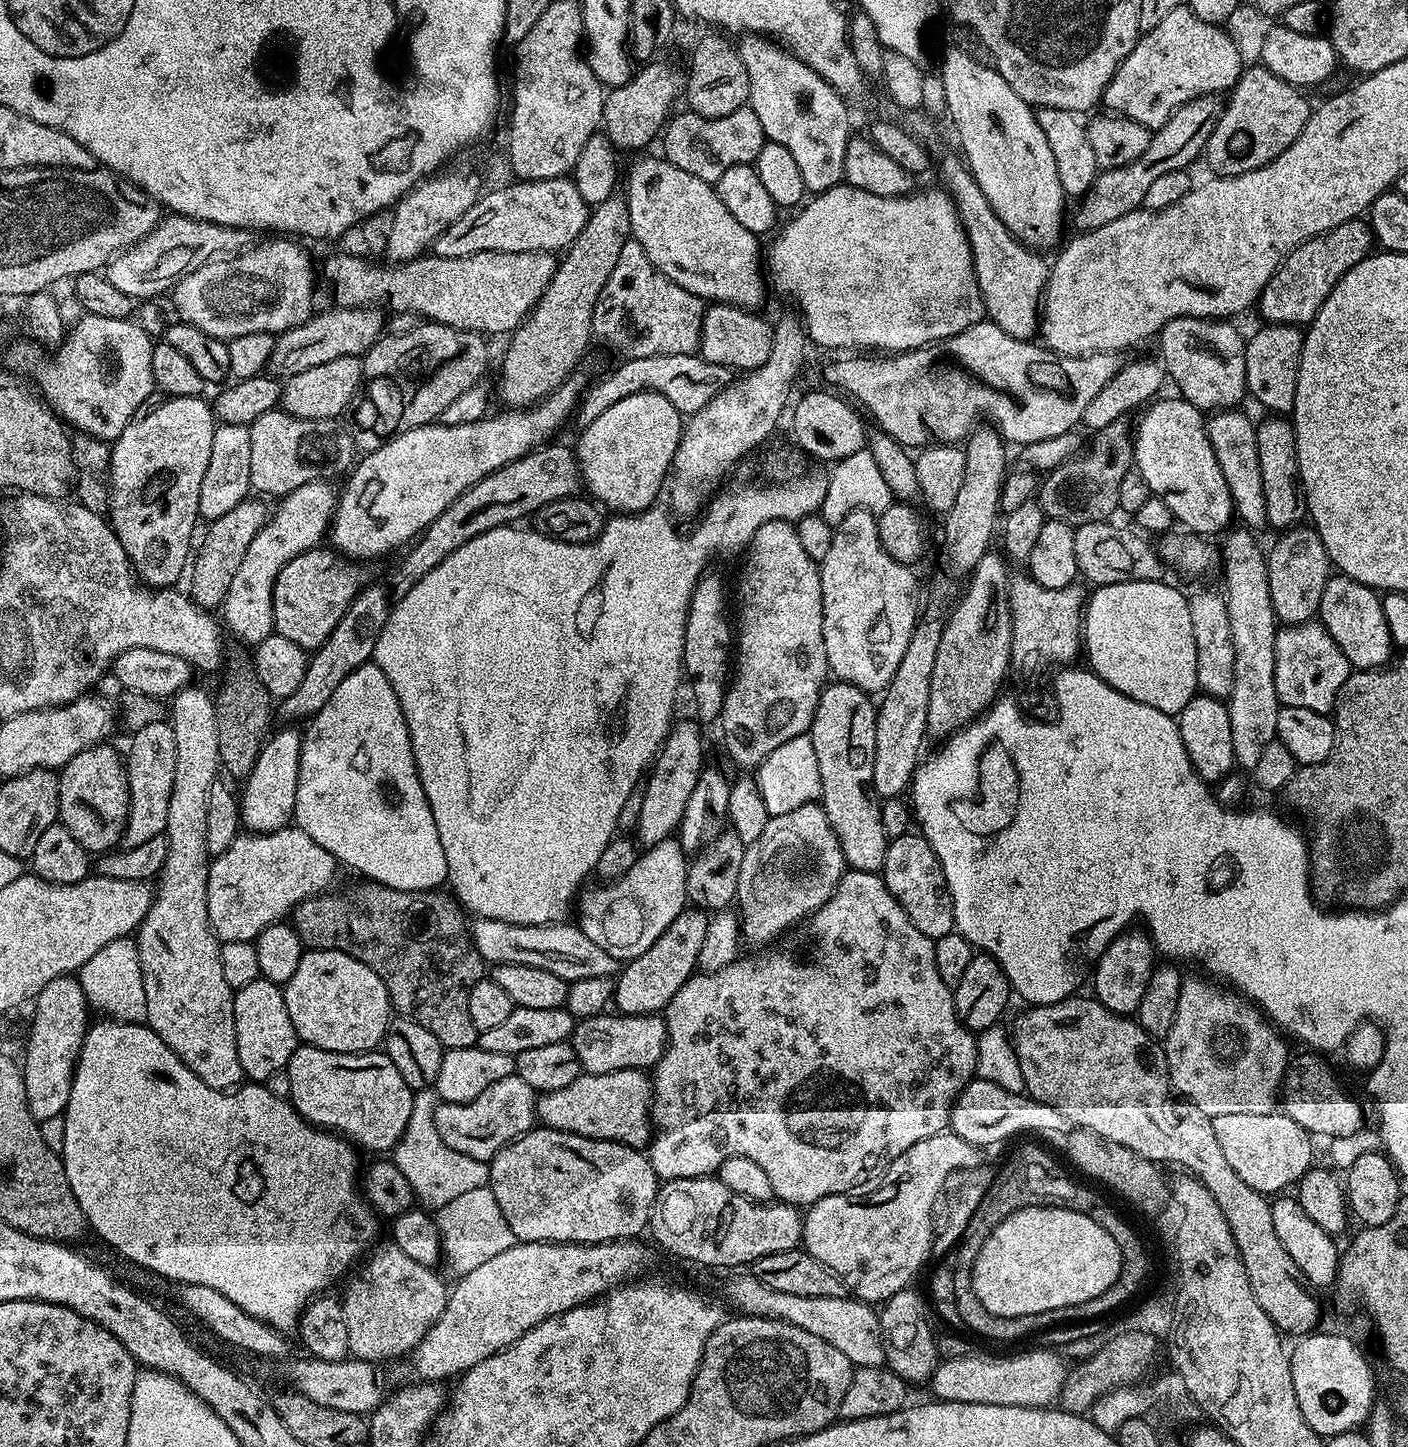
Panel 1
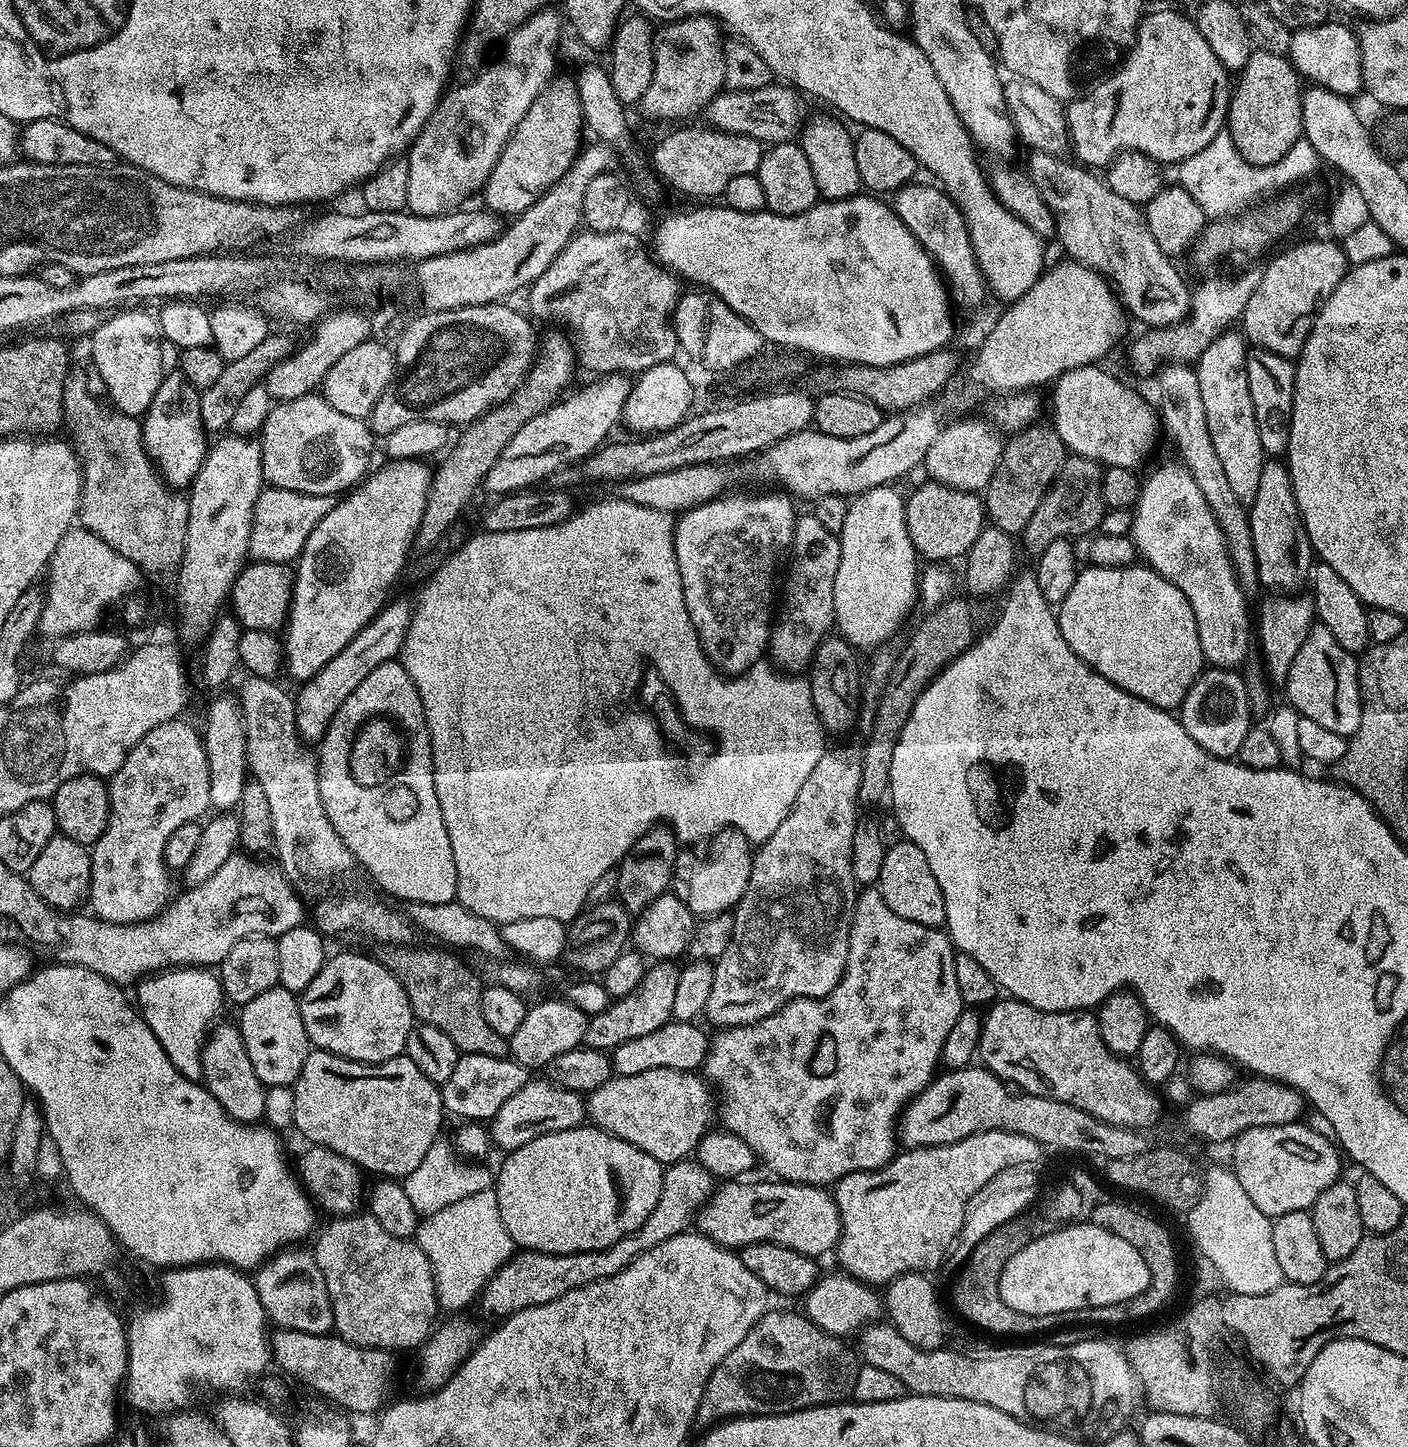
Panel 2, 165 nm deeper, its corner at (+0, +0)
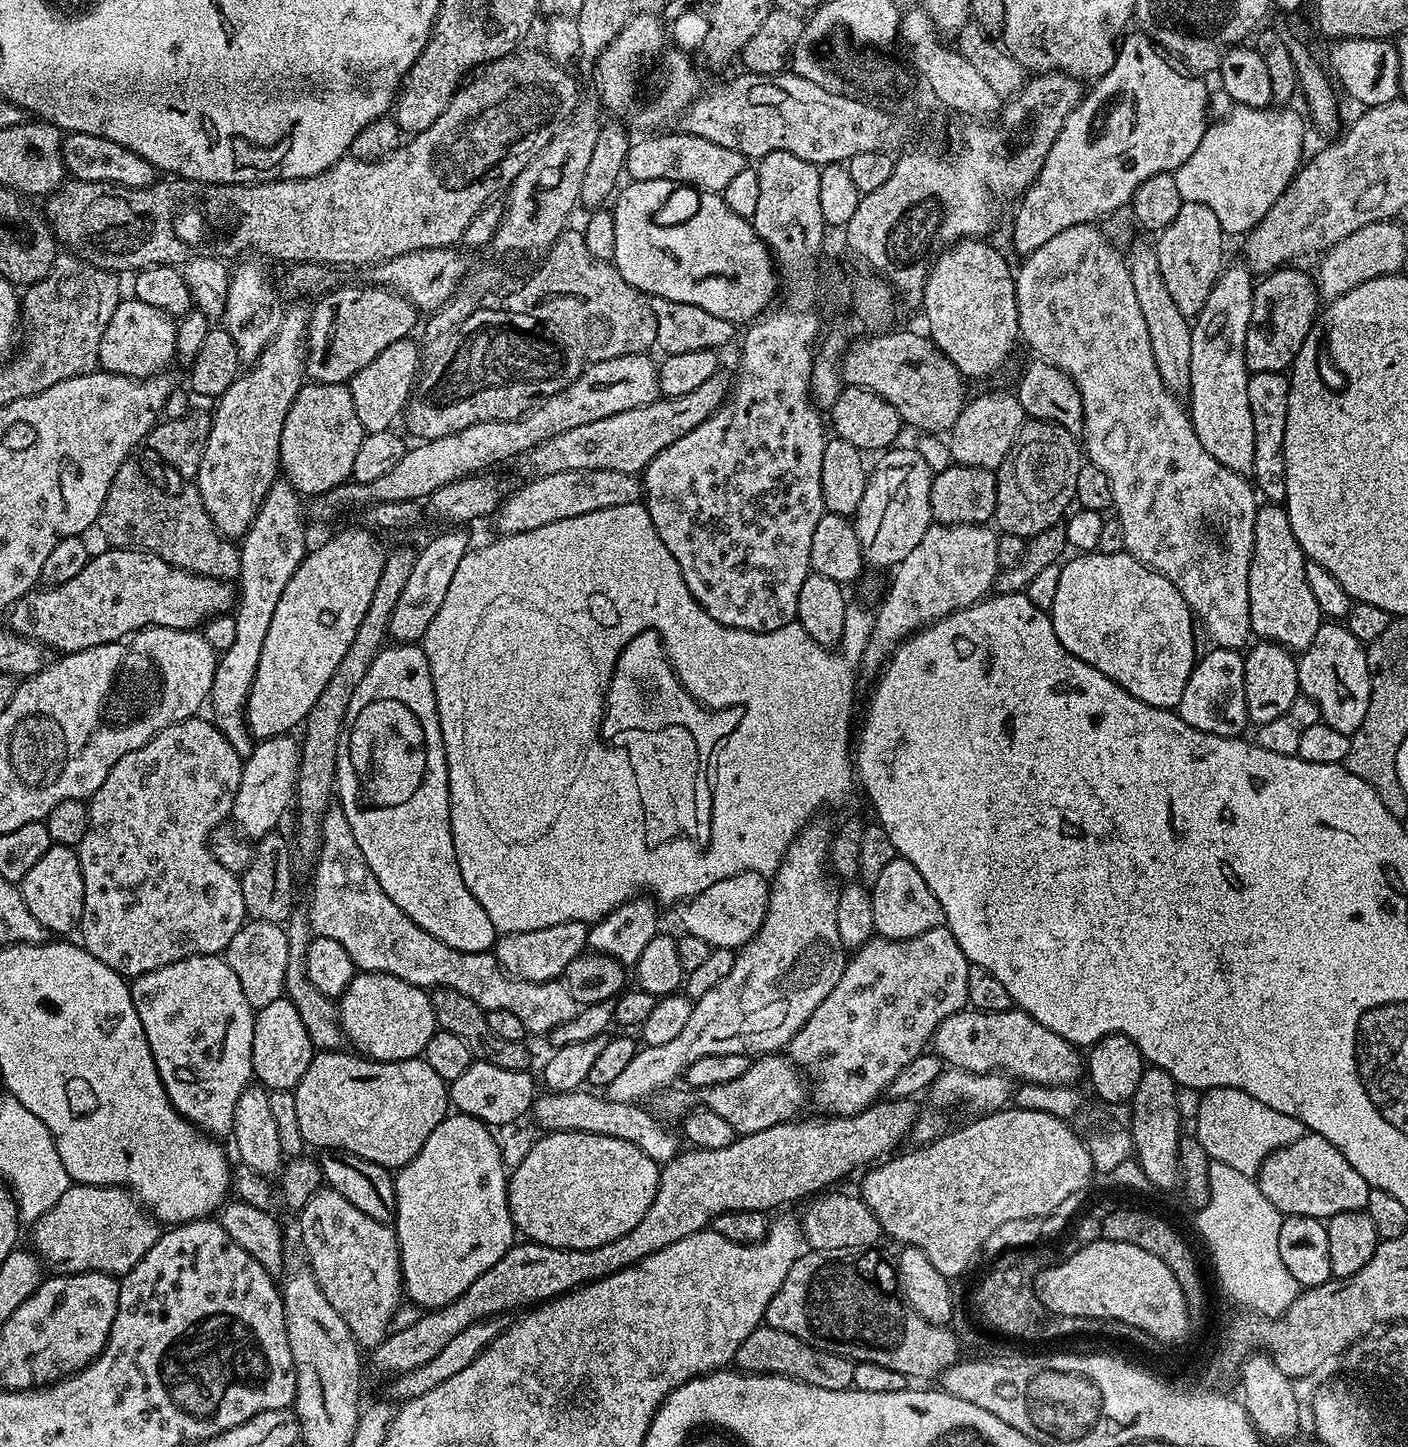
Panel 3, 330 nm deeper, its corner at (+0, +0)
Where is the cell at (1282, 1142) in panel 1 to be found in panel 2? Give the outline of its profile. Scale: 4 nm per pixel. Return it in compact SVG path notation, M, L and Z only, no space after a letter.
M1304 1122L1254 1126L1231 1141L1230 1148L1230 1169L1254 1205L1271 1218L1309 1211L1318 1194L1342 1176L1341 1149L1324 1133L1310 1130Z

